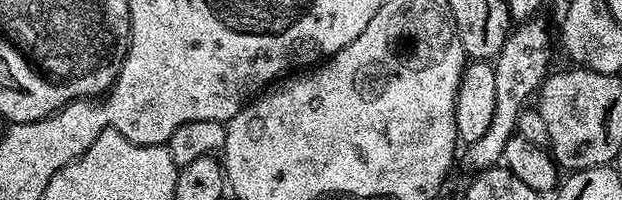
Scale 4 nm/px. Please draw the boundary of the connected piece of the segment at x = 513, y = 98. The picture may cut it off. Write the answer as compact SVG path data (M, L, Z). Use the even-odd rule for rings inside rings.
M529 19L519 22L509 32L507 39L504 41L502 51L494 58L494 119L490 119L490 127L486 129L482 139L474 139L462 153L462 161L464 157L464 165L469 169L469 174L475 175L481 173L484 169L497 168L503 162L504 152L506 151L506 143L517 132L516 120L519 113L533 100L534 94L543 85L545 77L548 76L552 65L552 37L554 41L554 33L548 30L548 25L541 19Z

